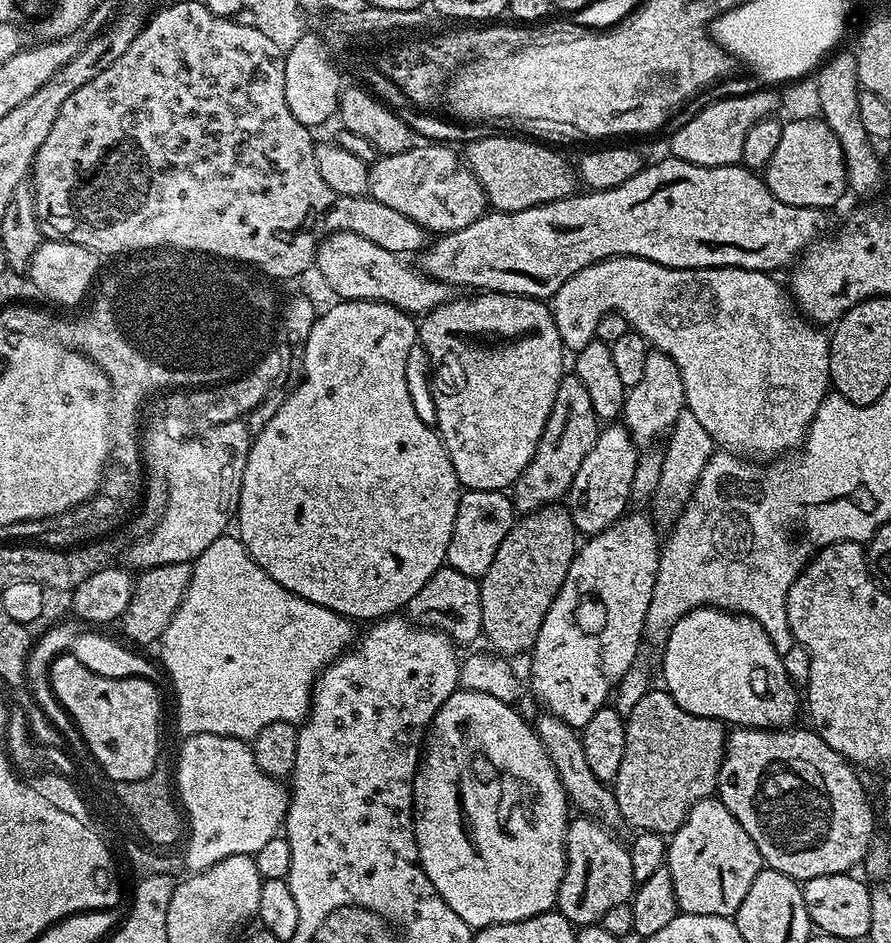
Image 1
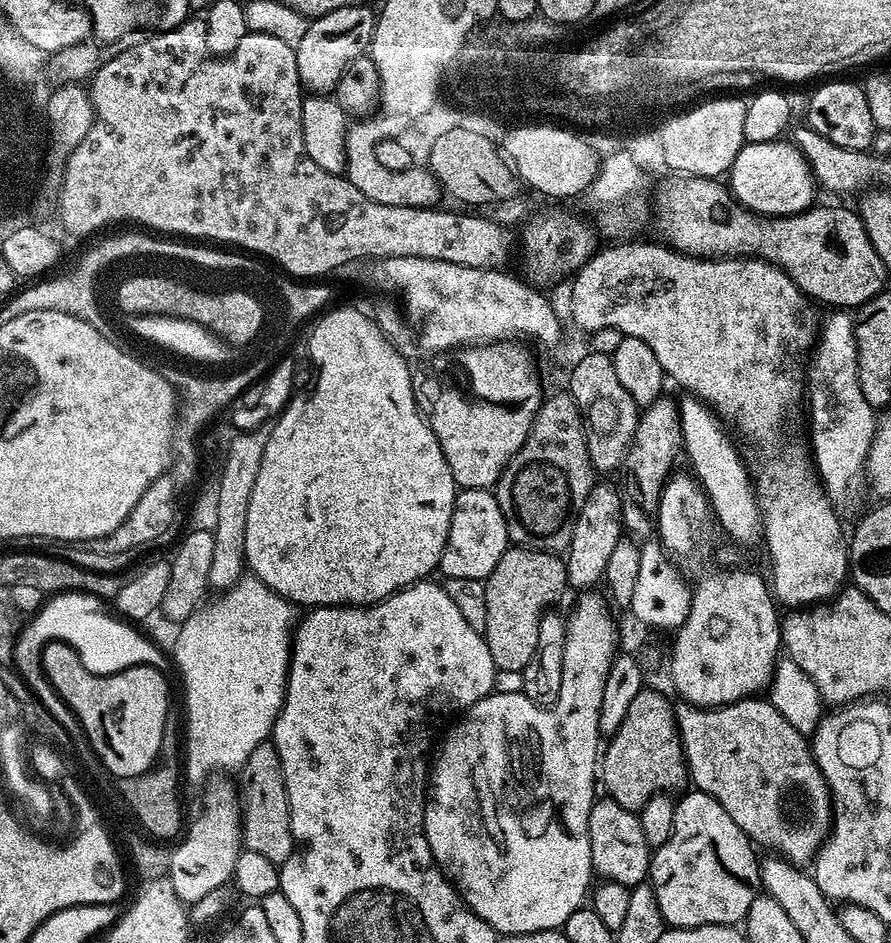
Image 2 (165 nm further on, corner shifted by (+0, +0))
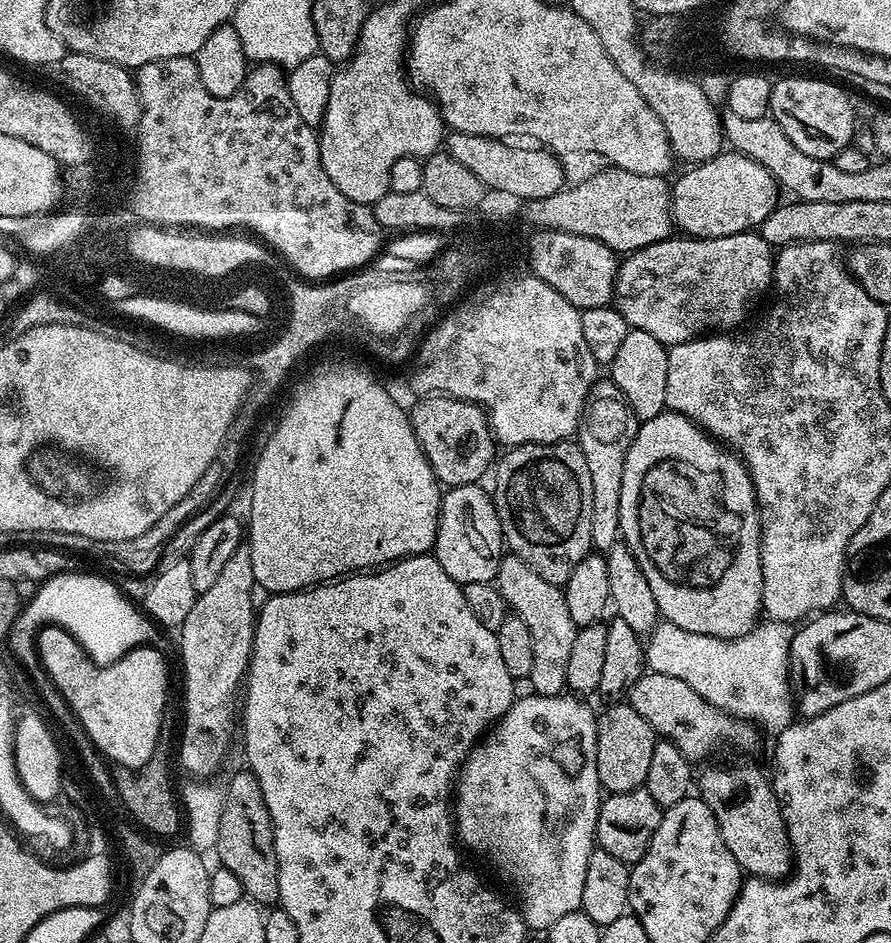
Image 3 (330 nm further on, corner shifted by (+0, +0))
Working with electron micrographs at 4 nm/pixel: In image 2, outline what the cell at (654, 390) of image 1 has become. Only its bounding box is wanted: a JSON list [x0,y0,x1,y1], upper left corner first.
[619,394,682,542]

